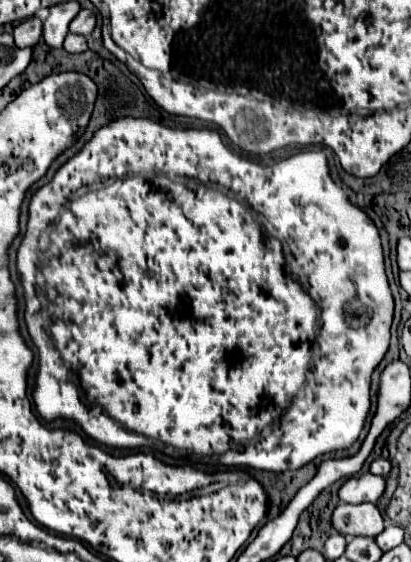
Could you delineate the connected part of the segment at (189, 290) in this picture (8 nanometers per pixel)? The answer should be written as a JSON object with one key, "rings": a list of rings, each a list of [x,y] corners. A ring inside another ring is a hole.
{"rings":[[[122,116],[122,118],[118,118],[118,120],[112,120],[112,122],[108,122],[108,124],[106,124],[106,126],[102,126],[102,128],[98,128],[98,130],[96,130],[96,132],[94,132],[94,136],[92,136],[92,138],[90,138],[90,140],[88,140],[88,142],[86,142],[86,144],[84,144],[84,146],[82,146],[82,150],[80,150],[80,152],[78,152],[78,154],[74,154],[74,156],[72,156],[72,158],[70,158],[70,160],[66,160],[66,162],[64,162],[64,164],[62,164],[62,166],[60,166],[60,168],[58,168],[58,170],[56,170],[56,174],[54,174],[54,178],[52,178],[52,180],[50,180],[50,182],[48,182],[48,184],[44,184],[44,186],[42,186],[42,188],[40,188],[40,190],[36,190],[36,192],[34,192],[34,194],[32,194],[32,197],[31,197],[31,200],[30,200],[30,204],[29,204],[29,208],[28,208],[28,222],[27,222],[27,230],[26,230],[26,234],[25,234],[25,236],[24,236],[24,238],[23,238],[23,240],[22,240],[22,243],[21,243],[21,245],[20,245],[20,247],[19,247],[19,248],[18,248],[18,251],[17,251],[17,262],[16,262],[16,264],[17,264],[17,270],[18,270],[18,272],[20,272],[20,276],[22,276],[22,288],[24,288],[24,302],[25,302],[25,305],[26,305],[26,307],[25,307],[25,310],[24,310],[24,320],[25,320],[25,322],[26,322],[26,326],[28,326],[28,334],[30,334],[30,338],[32,338],[32,342],[34,342],[34,346],[36,346],[36,348],[38,348],[38,352],[40,352],[40,364],[38,364],[38,374],[36,374],[36,384],[34,384],[34,390],[32,390],[32,398],[34,398],[34,404],[36,404],[36,410],[38,410],[38,412],[40,412],[40,416],[42,416],[42,418],[44,418],[44,420],[46,420],[46,422],[54,422],[54,420],[58,420],[58,418],[62,418],[62,420],[68,420],[68,422],[72,422],[72,424],[74,424],[74,426],[78,426],[78,428],[80,428],[80,430],[82,430],[82,432],[84,432],[84,434],[86,434],[86,436],[88,436],[88,438],[92,438],[92,440],[94,440],[94,442],[98,442],[98,444],[104,444],[104,446],[108,446],[108,448],[114,448],[114,450],[124,450],[124,448],[128,448],[128,450],[132,450],[132,448],[138,448],[138,436],[144,436],[144,438],[152,438],[152,440],[158,440],[158,442],[162,442],[162,444],[166,444],[166,446],[172,446],[172,448],[176,448],[176,450],[182,450],[182,452],[188,452],[188,454],[194,454],[194,456],[200,456],[200,458],[202,458],[202,460],[212,460],[212,462],[214,462],[214,464],[222,464],[222,466],[236,466],[236,468],[238,468],[238,466],[250,466],[250,468],[256,468],[256,470],[268,470],[268,472],[286,472],[286,470],[298,470],[298,468],[302,468],[302,466],[306,466],[306,464],[308,464],[308,462],[312,462],[312,460],[316,460],[316,458],[318,458],[318,456],[324,456],[324,454],[332,454],[332,452],[340,452],[340,450],[348,450],[348,448],[350,448],[350,446],[352,446],[352,444],[354,444],[354,442],[356,442],[356,440],[358,440],[358,436],[360,436],[360,432],[362,432],[362,428],[364,428],[364,424],[366,424],[366,418],[368,418],[368,414],[370,414],[370,400],[372,400],[372,396],[370,396],[370,388],[372,388],[372,374],[374,374],[374,370],[376,370],[376,366],[378,366],[378,364],[380,364],[380,362],[382,362],[382,358],[384,358],[384,356],[386,356],[386,352],[388,352],[388,348],[390,348],[390,324],[392,324],[392,320],[394,320],[394,296],[392,296],[392,290],[390,290],[390,284],[388,284],[388,278],[386,278],[386,268],[384,268],[384,250],[382,250],[382,240],[380,240],[380,232],[378,232],[378,228],[376,228],[376,224],[374,224],[374,222],[372,222],[372,218],[370,218],[370,216],[368,216],[368,214],[366,214],[366,212],[364,212],[364,210],[360,210],[360,208],[358,208],[358,206],[354,206],[354,204],[352,204],[352,202],[350,202],[350,200],[348,200],[348,196],[346,196],[346,192],[344,192],[344,190],[342,190],[342,188],[340,188],[340,186],[338,186],[338,184],[336,184],[336,182],[334,182],[334,180],[332,180],[332,176],[330,176],[330,166],[328,166],[328,158],[326,158],[326,154],[324,154],[324,152],[320,152],[320,150],[308,150],[308,152],[307,152],[307,151],[301,151],[301,152],[298,152],[298,154],[294,154],[294,156],[290,156],[290,158],[286,158],[286,160],[280,160],[280,161],[279,161],[279,162],[274,162],[274,164],[268,164],[268,166],[264,166],[264,164],[258,164],[258,161],[257,161],[257,160],[255,160],[255,161],[254,161],[254,160],[253,160],[253,159],[250,159],[250,158],[249,158],[249,157],[247,157],[247,158],[244,158],[244,156],[240,156],[240,154],[236,154],[236,152],[234,152],[234,151],[233,151],[233,150],[232,150],[232,149],[231,149],[231,148],[230,148],[230,147],[229,147],[229,146],[227,146],[227,145],[226,145],[226,144],[224,144],[224,142],[222,142],[222,138],[220,138],[220,136],[218,136],[218,132],[216,132],[216,130],[208,130],[208,128],[206,128],[206,127],[205,127],[205,128],[200,128],[200,130],[198,130],[198,128],[168,128],[168,126],[164,126],[164,124],[158,124],[158,122],[154,122],[154,120],[150,120],[150,118],[132,118],[132,116]],[[78,188],[98,188],[98,190],[88,190],[88,192],[84,192],[84,194],[82,194],[82,196],[76,196],[76,198],[70,198],[70,196],[72,196],[72,192],[76,192],[76,190],[78,190]],[[272,237],[276,237],[276,238],[280,238],[280,240],[284,240],[284,242],[288,242],[288,244],[290,244],[290,248],[292,248],[292,258],[293,258],[293,260],[294,260],[294,265],[293,265],[293,272],[292,272],[292,270],[290,270],[290,268],[288,268],[288,266],[286,266],[286,260],[284,260],[284,252],[282,252],[282,244],[280,244],[280,246],[272,246],[272,248],[268,248],[268,246],[270,246],[270,238],[272,238]],[[364,318],[368,318],[368,326],[364,326],[364,322],[362,322],[362,320],[364,320]],[[316,346],[318,346],[318,348],[320,348],[320,350],[322,350],[322,352],[324,352],[324,354],[322,354],[322,357],[318,357],[318,356],[317,356],[317,355],[315,355],[315,356],[314,356],[314,352],[316,352]],[[292,404],[294,404],[294,412],[286,412],[286,410],[288,410],[288,408],[290,408],[290,406],[292,406]],[[122,432],[128,432],[128,434],[138,434],[138,436],[136,436],[136,438],[134,438],[134,436],[130,436],[130,440],[128,440],[128,444],[122,444],[122,442],[124,442],[124,440],[122,440]]]}

